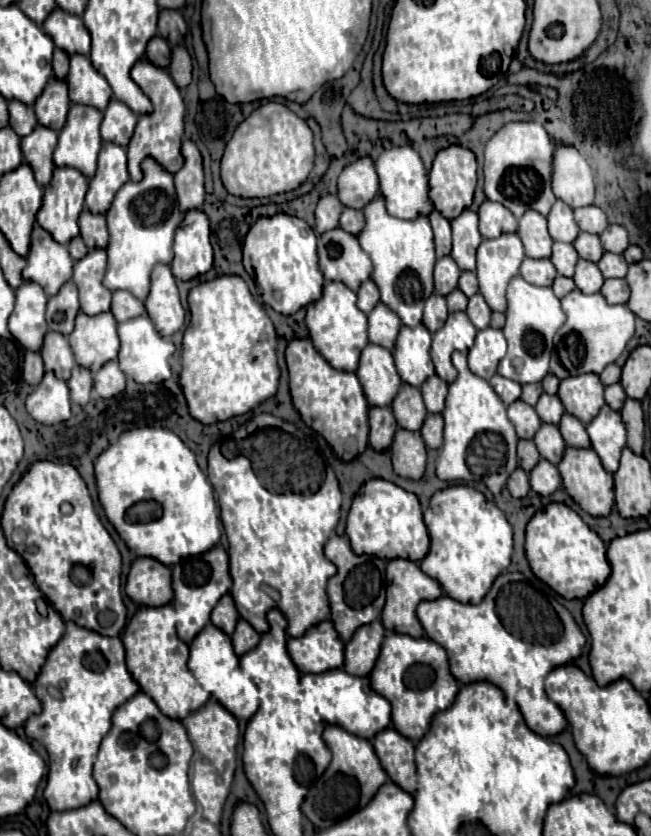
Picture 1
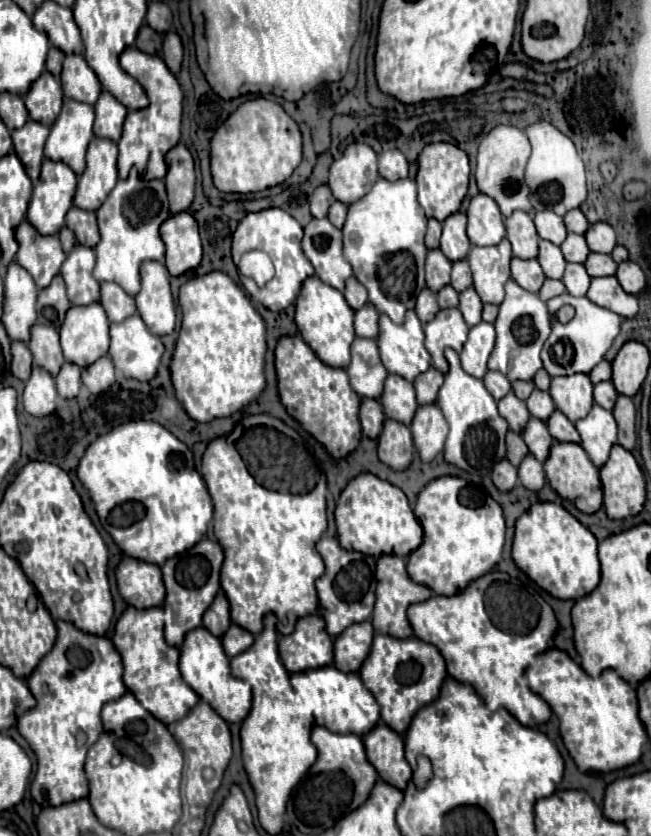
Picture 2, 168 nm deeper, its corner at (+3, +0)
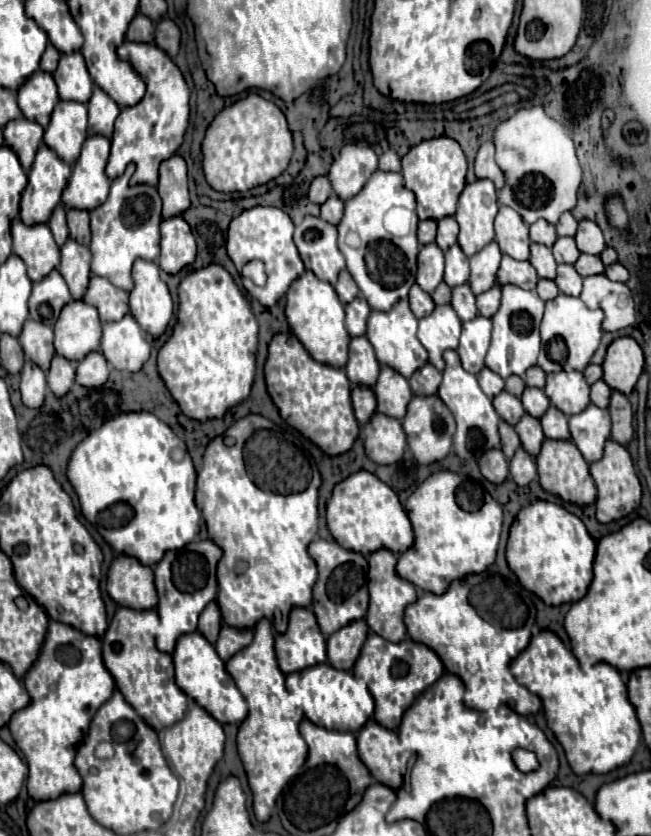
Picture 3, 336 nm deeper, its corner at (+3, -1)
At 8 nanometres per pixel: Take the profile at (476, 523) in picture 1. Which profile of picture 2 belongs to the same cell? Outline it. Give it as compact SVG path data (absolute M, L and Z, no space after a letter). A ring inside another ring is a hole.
M457 476L435 478L419 492L413 512L423 526L423 542L407 560L413 582L427 586L435 594L453 596L501 560L505 544L503 510L483 488Z

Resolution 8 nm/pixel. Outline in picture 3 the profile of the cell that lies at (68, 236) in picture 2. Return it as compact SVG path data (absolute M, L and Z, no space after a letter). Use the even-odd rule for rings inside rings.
M59 205L53 211L53 215L51 215L51 219L49 219L47 225L49 225L49 229L51 229L57 245L61 247L69 239L69 229L67 229L67 223L65 223L65 209L63 209L63 205Z

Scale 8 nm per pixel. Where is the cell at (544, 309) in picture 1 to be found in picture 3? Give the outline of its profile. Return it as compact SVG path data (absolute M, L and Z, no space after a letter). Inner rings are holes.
M501 285L501 307L495 313L493 321L493 337L485 357L485 367L507 379L509 375L525 377L525 371L537 363L541 339L539 339L539 323L543 317L545 301L535 291L525 291L517 285Z

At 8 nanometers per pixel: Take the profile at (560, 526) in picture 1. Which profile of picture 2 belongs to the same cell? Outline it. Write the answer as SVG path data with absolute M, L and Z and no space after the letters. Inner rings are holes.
M537 502L517 518L511 556L519 570L553 598L579 600L595 590L601 580L595 536L563 506L553 502Z

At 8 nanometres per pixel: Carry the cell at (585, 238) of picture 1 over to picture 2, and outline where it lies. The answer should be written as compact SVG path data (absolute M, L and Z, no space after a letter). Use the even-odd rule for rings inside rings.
M567 234L561 252L567 262L585 262L589 256L589 248L585 242L585 236L581 234Z

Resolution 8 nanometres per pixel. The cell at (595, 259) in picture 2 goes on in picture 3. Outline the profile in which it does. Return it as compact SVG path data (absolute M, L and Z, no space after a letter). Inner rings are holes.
M581 255L575 263L575 269L581 277L589 277L589 275L599 275L605 271L605 265L601 261L599 255Z

